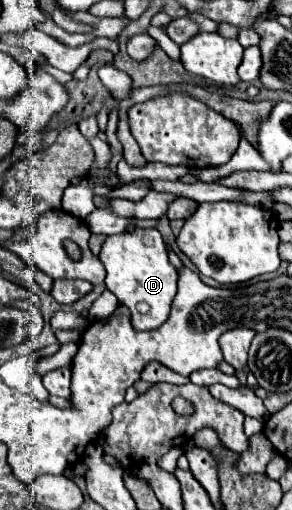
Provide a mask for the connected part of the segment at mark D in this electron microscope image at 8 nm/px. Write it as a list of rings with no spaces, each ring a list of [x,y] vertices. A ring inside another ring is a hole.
[[[136,228],[132,232],[108,236],[100,250],[100,262],[106,268],[106,288],[120,304],[130,308],[136,330],[154,330],[166,322],[176,296],[178,272],[170,264],[166,244],[156,228]]]

